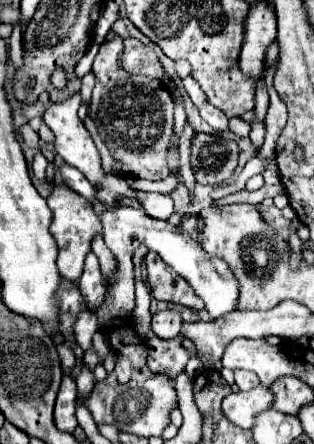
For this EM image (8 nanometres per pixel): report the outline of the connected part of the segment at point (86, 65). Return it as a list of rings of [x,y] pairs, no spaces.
[[[93,41],[93,47],[87,51],[87,55],[83,55],[83,59],[77,63],[77,67],[75,67],[75,77],[77,79],[81,79],[85,73],[89,73],[91,71],[91,63],[93,63],[93,59],[95,59],[95,55],[97,55],[97,49],[99,49],[99,45]]]

